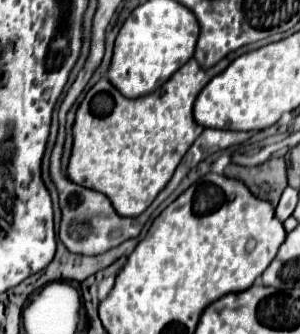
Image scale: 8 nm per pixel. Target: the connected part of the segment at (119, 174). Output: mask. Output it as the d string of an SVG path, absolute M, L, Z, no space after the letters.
M189 59L187 65L183 65L163 87L159 87L155 93L149 93L145 97L137 99L125 99L107 77L97 81L81 101L77 109L77 119L73 127L73 153L71 163L67 169L67 175L71 181L105 193L119 215L123 217L137 217L141 215L159 195L159 191L169 183L173 177L177 165L181 163L187 149L193 145L193 141L203 133L205 127L201 127L193 117L193 105L201 89L219 75L229 65L229 59L219 61L211 69L201 69L195 59Z

